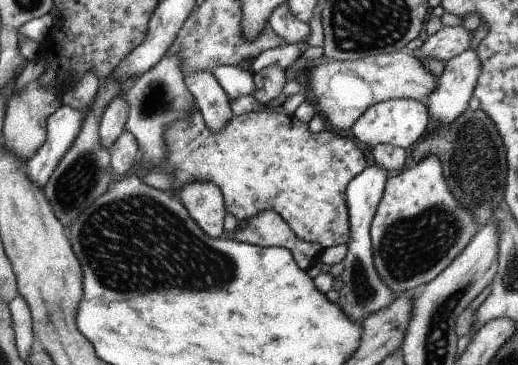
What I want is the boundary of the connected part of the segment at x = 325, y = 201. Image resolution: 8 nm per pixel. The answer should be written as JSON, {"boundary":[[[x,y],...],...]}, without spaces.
{"boundary":[[[198,107],[193,108],[193,114],[187,120],[178,120],[175,124],[172,124],[165,131],[165,142],[169,147],[169,155],[167,156],[167,163],[163,166],[161,171],[166,173],[176,173],[175,187],[169,192],[170,195],[177,196],[178,189],[184,184],[191,181],[201,181],[213,183],[220,187],[223,193],[223,200],[227,209],[227,212],[232,213],[238,221],[247,220],[250,216],[256,215],[258,212],[264,210],[277,211],[287,222],[288,225],[294,230],[294,233],[307,242],[316,242],[322,244],[324,249],[327,247],[334,247],[334,245],[346,244],[351,240],[351,225],[349,220],[349,207],[346,203],[346,188],[349,183],[359,173],[364,171],[367,166],[366,156],[364,155],[364,149],[358,145],[356,139],[352,138],[350,134],[344,135],[335,132],[334,130],[321,132],[310,131],[309,124],[304,123],[296,118],[294,114],[286,113],[270,113],[268,109],[260,112],[245,113],[241,116],[234,116],[229,121],[229,124],[222,131],[214,133],[210,131],[204,123],[201,112]]]}

